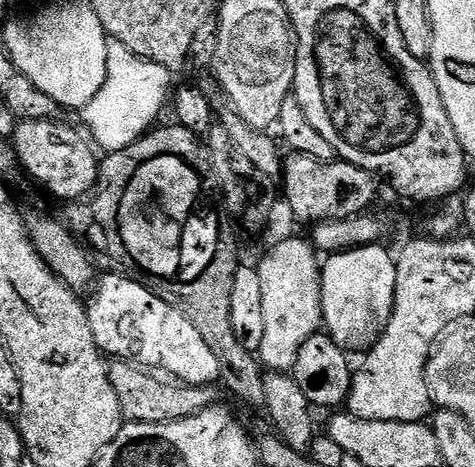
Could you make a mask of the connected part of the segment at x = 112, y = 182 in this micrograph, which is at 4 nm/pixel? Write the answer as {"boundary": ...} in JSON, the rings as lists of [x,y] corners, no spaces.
{"boundary":[[[170,122],[166,128],[161,127],[154,127],[123,150],[108,153],[99,168],[99,176],[103,183],[92,194],[66,207],[69,209],[66,210],[65,216],[63,215],[64,223],[74,236],[84,241],[91,249],[98,269],[105,268],[101,270],[139,282],[144,288],[150,288],[156,296],[163,298],[163,302],[175,306],[175,310],[179,310],[183,318],[187,318],[187,322],[191,322],[191,326],[199,330],[203,342],[207,342],[211,354],[215,354],[219,362],[219,380],[220,383],[225,383],[226,390],[231,395],[238,396],[243,403],[250,404],[258,410],[264,409],[265,378],[262,365],[258,357],[245,349],[239,342],[239,338],[235,338],[235,330],[231,327],[231,286],[235,286],[235,276],[209,276],[209,268],[205,268],[199,278],[185,280],[183,266],[175,266],[175,270],[169,274],[155,272],[155,284],[153,284],[149,280],[149,268],[145,268],[143,262],[139,262],[131,254],[125,242],[123,202],[125,202],[125,196],[129,194],[129,184],[135,180],[143,162],[159,154],[177,156],[179,160],[194,166],[201,166],[201,163],[204,165],[207,160],[206,153],[203,151],[202,137],[176,122]]]}

